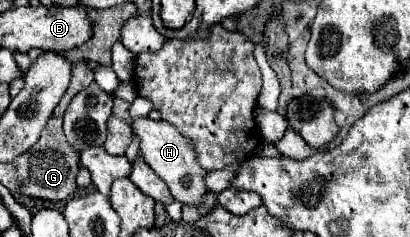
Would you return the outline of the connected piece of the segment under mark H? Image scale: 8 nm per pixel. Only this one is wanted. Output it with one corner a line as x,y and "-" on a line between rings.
133,118
131,130
139,138
139,152
145,158
145,162
161,176
161,180
169,186
175,200
183,204
199,204
203,194
207,192
207,186
203,182
205,170
199,166
195,158
195,150
191,142
171,124
167,122
155,122
151,118

